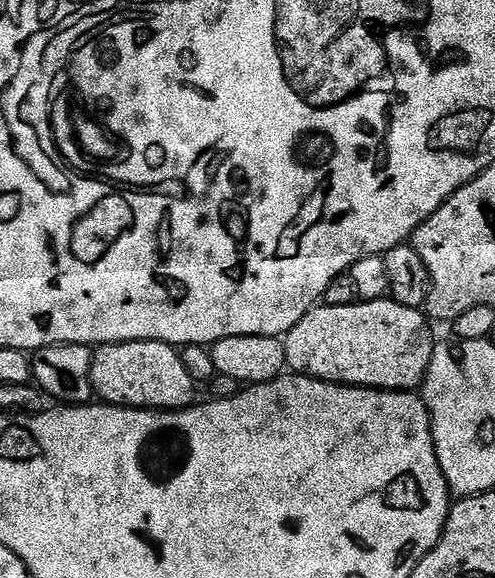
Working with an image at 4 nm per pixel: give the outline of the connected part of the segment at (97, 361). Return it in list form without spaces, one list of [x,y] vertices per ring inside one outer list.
[[[147,341],[102,346],[93,356],[91,377],[96,398],[114,407],[176,411],[194,402],[195,380],[187,373],[187,365],[183,365],[180,350],[171,343]]]

